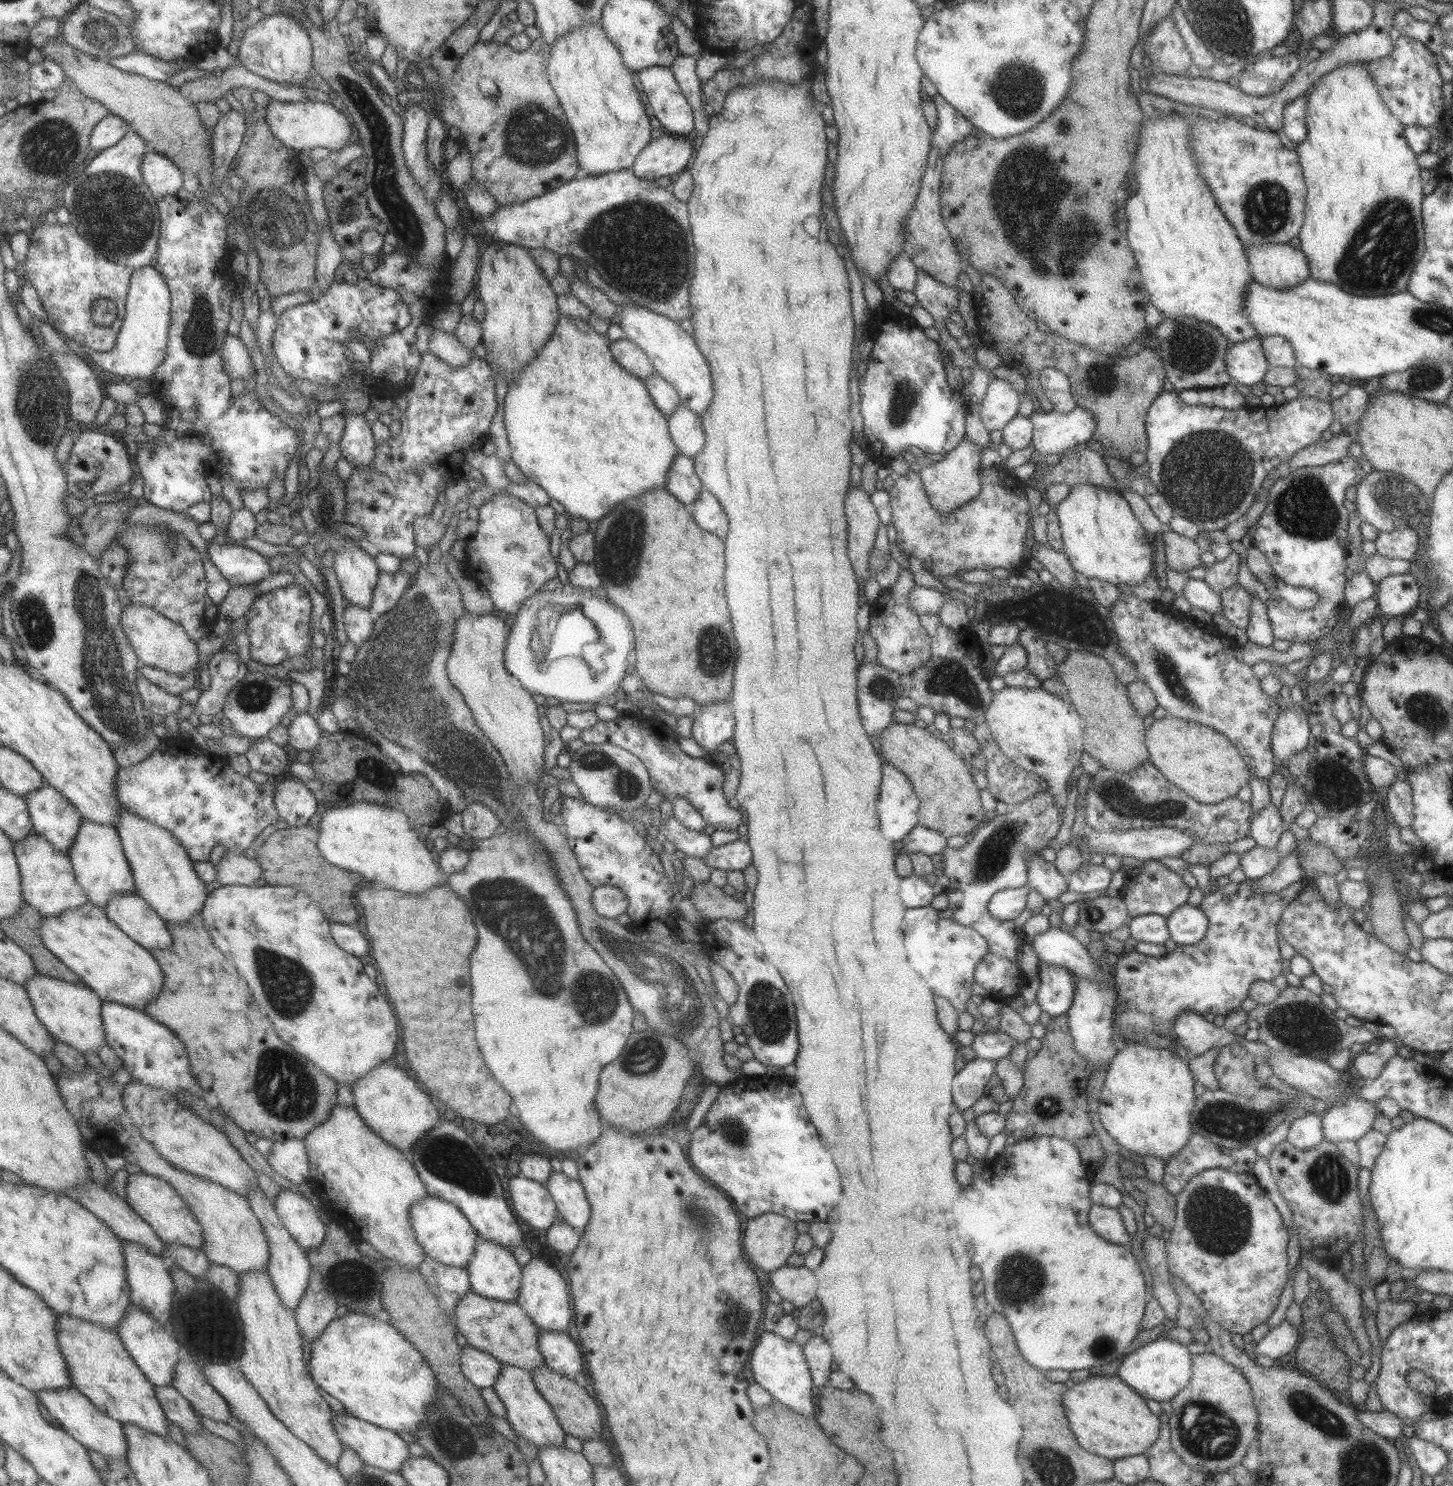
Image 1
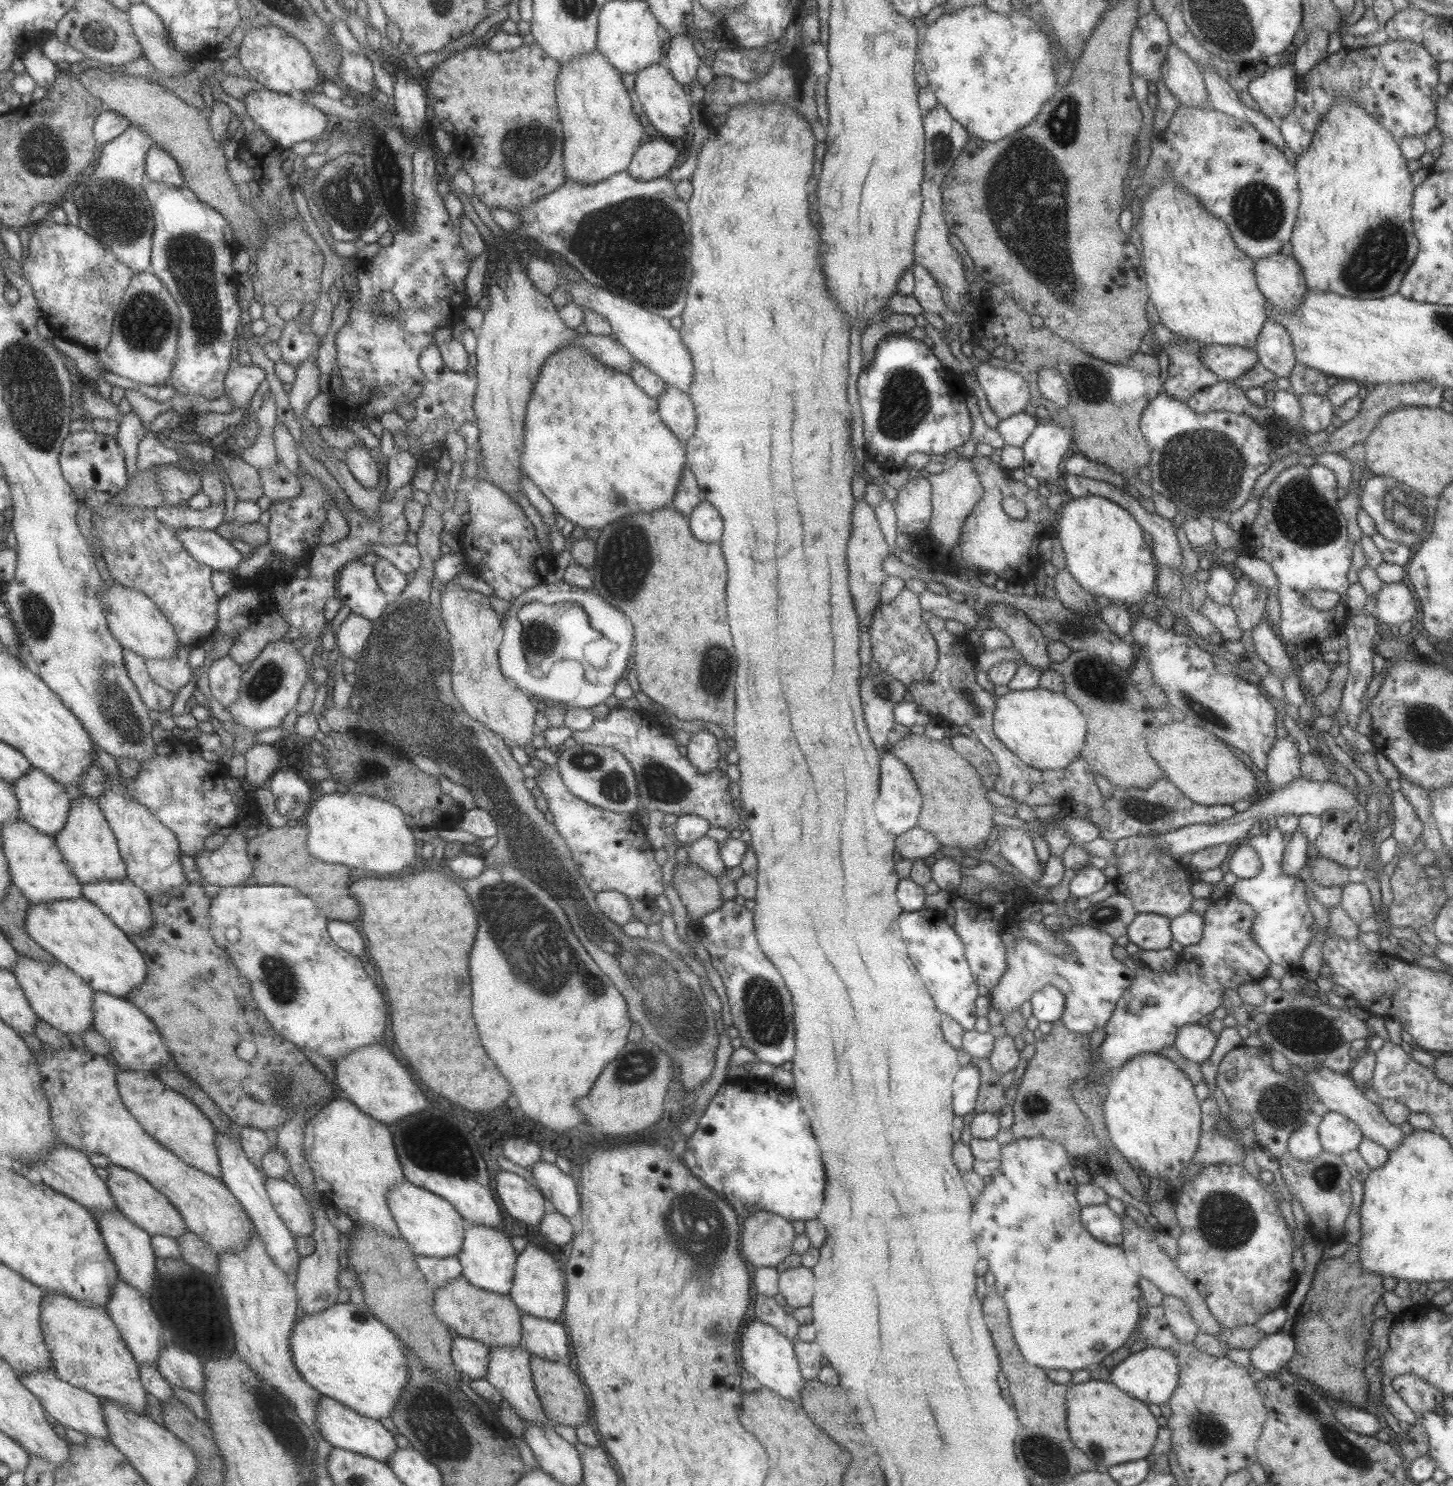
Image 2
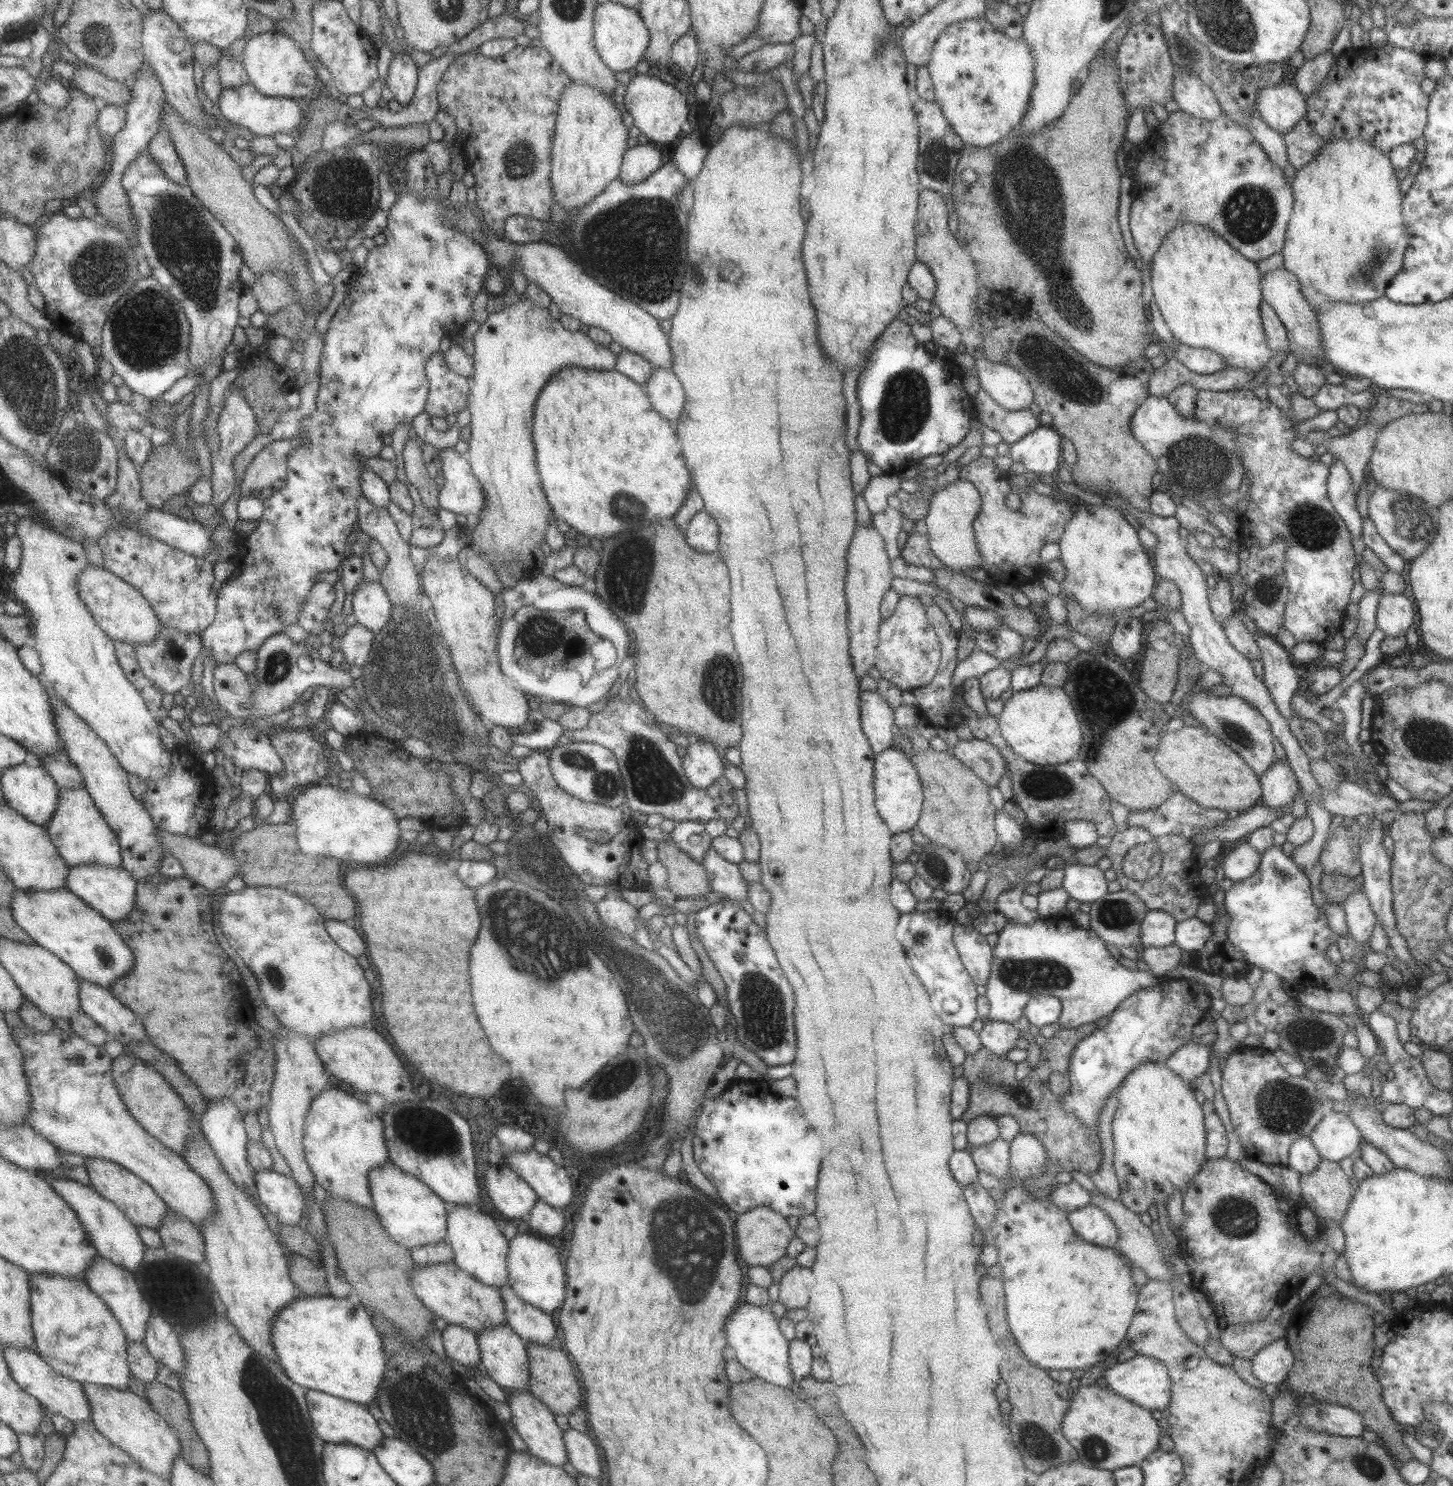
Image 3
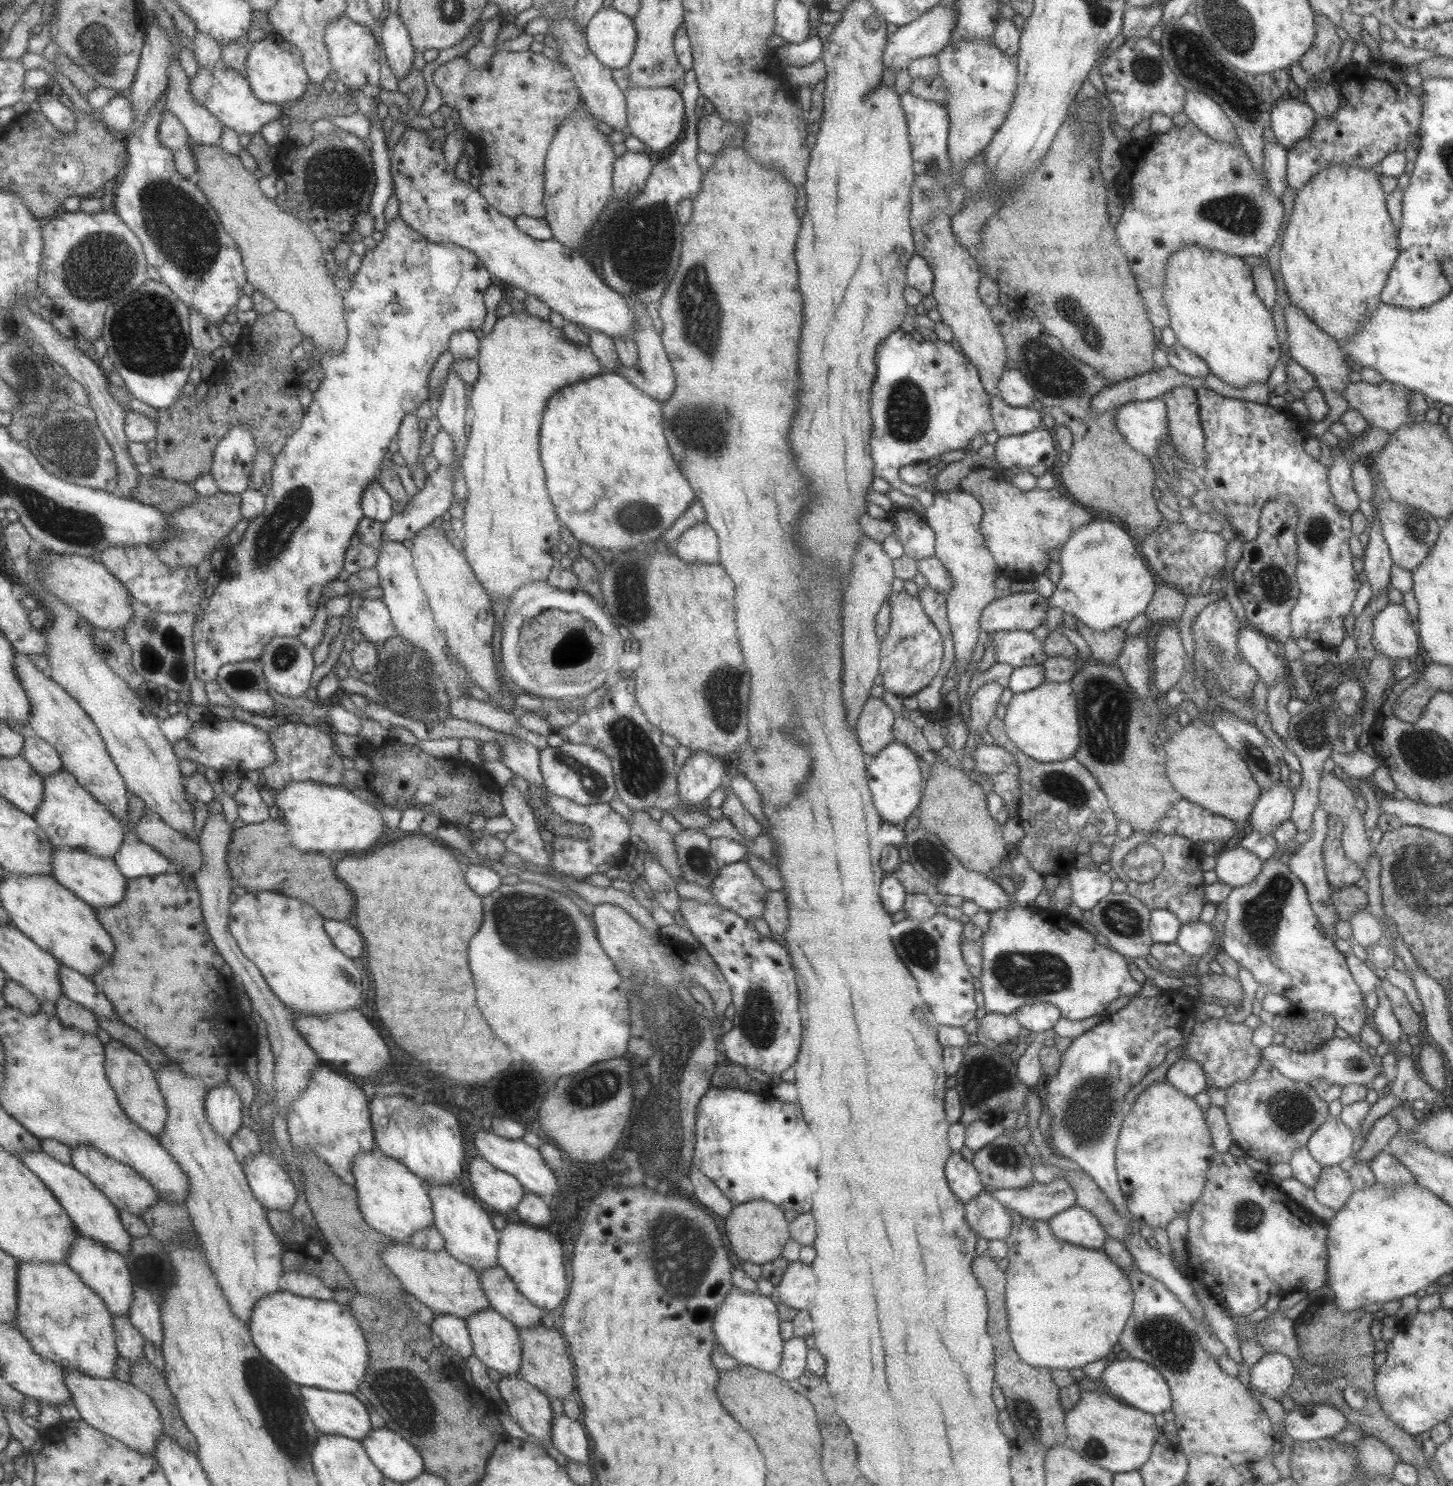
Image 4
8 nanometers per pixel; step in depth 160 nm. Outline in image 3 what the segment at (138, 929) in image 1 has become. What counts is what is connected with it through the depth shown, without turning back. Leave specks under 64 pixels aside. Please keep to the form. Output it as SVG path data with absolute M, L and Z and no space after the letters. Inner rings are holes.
M103 864L79 865L69 872L67 889L79 896L95 910L103 913L108 920L121 922L134 910L138 900L138 881L123 866L107 866Z

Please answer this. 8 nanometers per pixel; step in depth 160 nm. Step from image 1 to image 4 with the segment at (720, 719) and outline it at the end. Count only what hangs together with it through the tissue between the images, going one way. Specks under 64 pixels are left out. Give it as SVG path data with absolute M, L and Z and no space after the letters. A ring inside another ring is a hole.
M702 750L690 753L678 769L676 795L686 806L697 806L713 796L713 792L726 781L727 759Z

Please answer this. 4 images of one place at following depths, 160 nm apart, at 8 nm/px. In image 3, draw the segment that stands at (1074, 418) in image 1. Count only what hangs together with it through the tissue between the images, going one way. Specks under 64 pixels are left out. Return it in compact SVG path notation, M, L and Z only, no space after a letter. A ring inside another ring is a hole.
M1040 425L1019 442L1009 445L1008 457L1036 475L1050 474L1061 466L1061 435L1049 426Z

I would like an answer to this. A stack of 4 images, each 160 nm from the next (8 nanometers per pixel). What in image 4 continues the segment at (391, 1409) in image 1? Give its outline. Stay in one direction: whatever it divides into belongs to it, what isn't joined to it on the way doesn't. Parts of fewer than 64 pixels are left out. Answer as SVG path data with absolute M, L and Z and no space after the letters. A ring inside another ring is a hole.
M283 1288L255 1301L246 1327L263 1359L294 1384L351 1393L363 1382L369 1349L347 1303L305 1298Z

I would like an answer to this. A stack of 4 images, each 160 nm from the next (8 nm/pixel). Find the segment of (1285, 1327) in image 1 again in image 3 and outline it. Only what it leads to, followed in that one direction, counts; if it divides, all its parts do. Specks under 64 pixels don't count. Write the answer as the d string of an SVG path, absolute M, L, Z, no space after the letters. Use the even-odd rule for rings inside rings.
M1278 1339L1263 1346L1253 1358L1250 1359L1251 1371L1256 1379L1263 1384L1273 1384L1280 1387L1286 1379L1287 1373L1293 1367L1294 1356L1289 1351L1286 1340Z

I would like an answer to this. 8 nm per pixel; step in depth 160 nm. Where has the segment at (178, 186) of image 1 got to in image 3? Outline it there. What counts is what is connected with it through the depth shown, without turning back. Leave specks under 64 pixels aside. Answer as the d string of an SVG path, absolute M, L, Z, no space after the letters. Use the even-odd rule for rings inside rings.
M162 128L150 142L150 151L154 159L166 170L166 175L171 177L171 180L188 186L187 167L178 153L171 132Z

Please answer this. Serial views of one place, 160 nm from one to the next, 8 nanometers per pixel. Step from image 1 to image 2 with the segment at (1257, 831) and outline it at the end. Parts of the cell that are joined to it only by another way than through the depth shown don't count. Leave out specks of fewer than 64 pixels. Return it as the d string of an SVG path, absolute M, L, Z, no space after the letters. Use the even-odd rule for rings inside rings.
M1275 826L1268 827L1257 836L1245 839L1245 843L1256 850L1261 861L1261 870L1253 878L1235 882L1227 894L1247 903L1255 911L1255 918L1251 921L1251 939L1267 955L1270 962L1279 964L1286 972L1300 973L1299 961L1312 939L1309 927L1314 921L1313 914L1307 906L1303 882L1298 876L1287 876L1281 870L1281 858L1285 848L1283 836L1284 834Z

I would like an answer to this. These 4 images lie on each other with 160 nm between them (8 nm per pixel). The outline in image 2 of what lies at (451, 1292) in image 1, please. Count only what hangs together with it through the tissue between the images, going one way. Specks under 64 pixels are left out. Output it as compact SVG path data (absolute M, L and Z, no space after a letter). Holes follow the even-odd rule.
M414 1255L413 1261L433 1289L459 1276L461 1272L460 1262L456 1256L437 1258Z

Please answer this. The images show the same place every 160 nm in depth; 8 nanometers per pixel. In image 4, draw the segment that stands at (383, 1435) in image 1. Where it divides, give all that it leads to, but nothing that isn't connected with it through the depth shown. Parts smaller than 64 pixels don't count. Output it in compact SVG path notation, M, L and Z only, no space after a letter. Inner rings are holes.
M300 1386L300 1395L305 1413L320 1433L361 1440L369 1432L368 1410L351 1393Z

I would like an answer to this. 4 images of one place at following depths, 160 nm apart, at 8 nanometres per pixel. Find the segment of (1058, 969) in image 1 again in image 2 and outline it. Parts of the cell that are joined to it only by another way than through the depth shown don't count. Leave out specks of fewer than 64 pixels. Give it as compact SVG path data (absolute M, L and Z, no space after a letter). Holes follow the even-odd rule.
M1045 986L1036 990L1031 999L1032 1016L1038 1022L1053 1023L1061 1019L1065 1008L1065 997L1054 986Z

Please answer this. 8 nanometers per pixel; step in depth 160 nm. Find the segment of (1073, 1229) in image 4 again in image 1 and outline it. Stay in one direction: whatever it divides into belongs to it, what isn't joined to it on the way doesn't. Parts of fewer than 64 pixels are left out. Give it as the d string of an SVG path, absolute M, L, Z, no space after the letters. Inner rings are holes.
M1092 1203L1088 1212L1088 1223L1091 1230L1107 1242L1121 1246L1130 1242L1131 1236L1125 1231L1116 1208Z

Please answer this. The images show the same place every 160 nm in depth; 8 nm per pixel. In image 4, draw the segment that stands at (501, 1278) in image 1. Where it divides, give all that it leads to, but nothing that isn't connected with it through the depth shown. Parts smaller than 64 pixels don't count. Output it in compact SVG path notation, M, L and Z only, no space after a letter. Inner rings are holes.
M424 1182L424 1187L431 1201L432 1224L443 1237L444 1249L459 1262L478 1271L497 1265L499 1232L491 1224L490 1216L481 1204L465 1195L455 1185L435 1185Z

